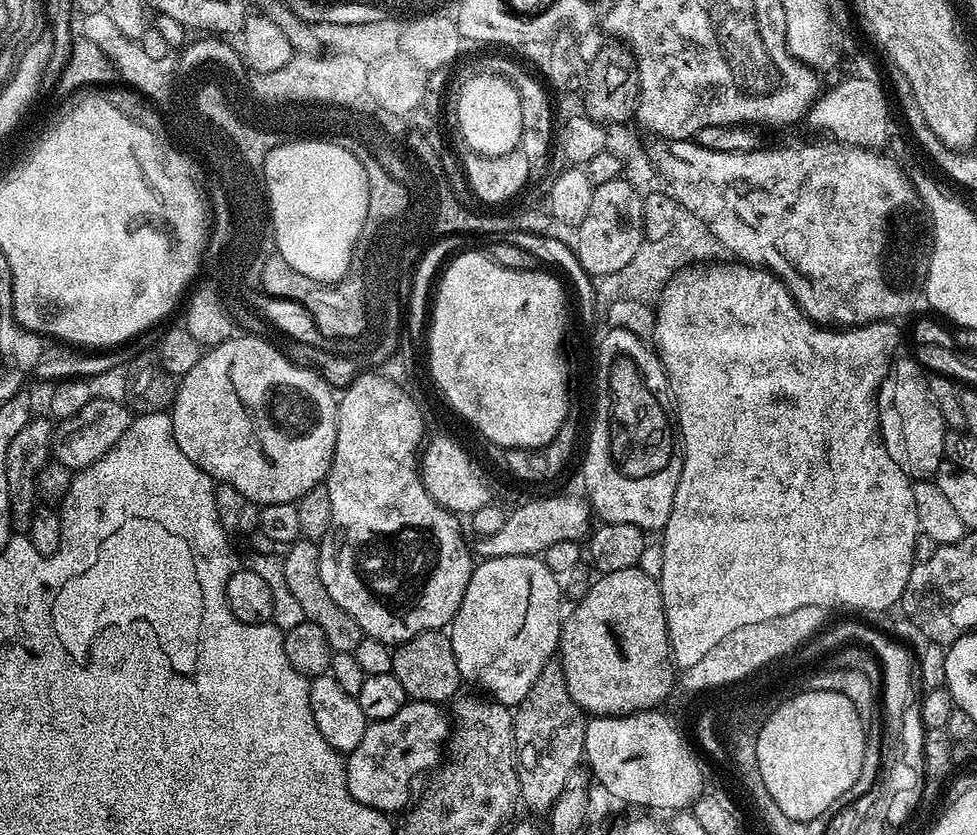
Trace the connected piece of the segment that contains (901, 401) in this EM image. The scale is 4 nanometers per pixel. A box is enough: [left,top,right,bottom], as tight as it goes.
[890,359,946,481]

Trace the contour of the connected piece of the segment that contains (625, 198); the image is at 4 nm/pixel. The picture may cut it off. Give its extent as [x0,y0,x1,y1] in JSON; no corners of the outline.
[574,178,646,277]

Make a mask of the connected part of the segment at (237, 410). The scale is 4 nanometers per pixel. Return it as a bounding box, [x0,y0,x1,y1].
[170,334,338,506]

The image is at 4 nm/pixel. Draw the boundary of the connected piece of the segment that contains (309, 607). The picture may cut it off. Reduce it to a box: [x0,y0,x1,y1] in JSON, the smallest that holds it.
[282,539,364,652]

